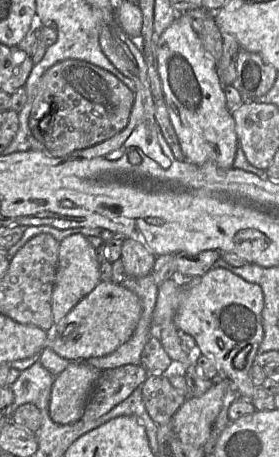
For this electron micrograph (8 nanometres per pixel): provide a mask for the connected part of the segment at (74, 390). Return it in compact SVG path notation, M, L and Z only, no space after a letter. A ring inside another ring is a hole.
M72 361L56 376L50 401L50 416L58 424L79 421L102 374L98 367Z

